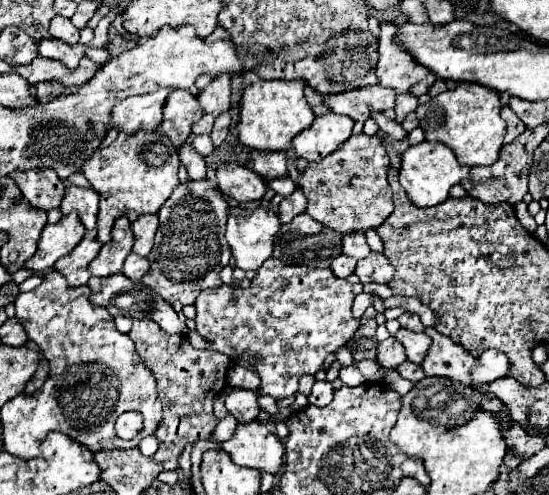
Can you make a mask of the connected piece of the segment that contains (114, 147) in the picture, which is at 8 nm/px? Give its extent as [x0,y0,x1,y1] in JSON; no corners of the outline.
[82,131,178,243]

